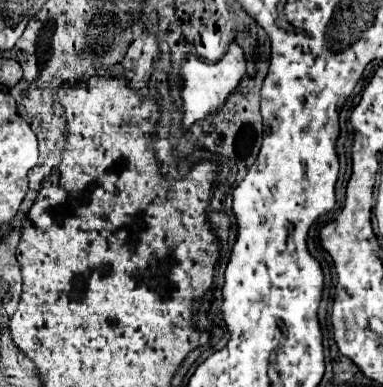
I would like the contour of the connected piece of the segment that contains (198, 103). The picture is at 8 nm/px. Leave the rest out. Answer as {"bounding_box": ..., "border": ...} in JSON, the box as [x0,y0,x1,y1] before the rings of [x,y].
{"bounding_box":[181,43,245,129],"border":[[[231,43],[229,51],[223,55],[221,61],[217,61],[215,65],[209,65],[209,63],[201,63],[199,59],[195,59],[193,55],[189,55],[187,63],[183,65],[181,69],[181,75],[185,79],[185,85],[183,85],[183,107],[185,107],[185,119],[183,119],[183,125],[185,129],[189,125],[193,125],[195,121],[203,119],[205,115],[217,111],[227,95],[237,87],[237,83],[241,81],[241,77],[245,75],[245,57],[243,57],[243,51],[237,43]]]}

